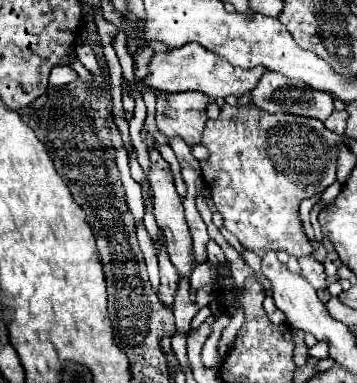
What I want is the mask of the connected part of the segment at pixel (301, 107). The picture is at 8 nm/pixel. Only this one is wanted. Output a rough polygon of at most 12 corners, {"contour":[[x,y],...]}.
{"contour":[[265,71],[251,103],[325,121],[333,97]]}

